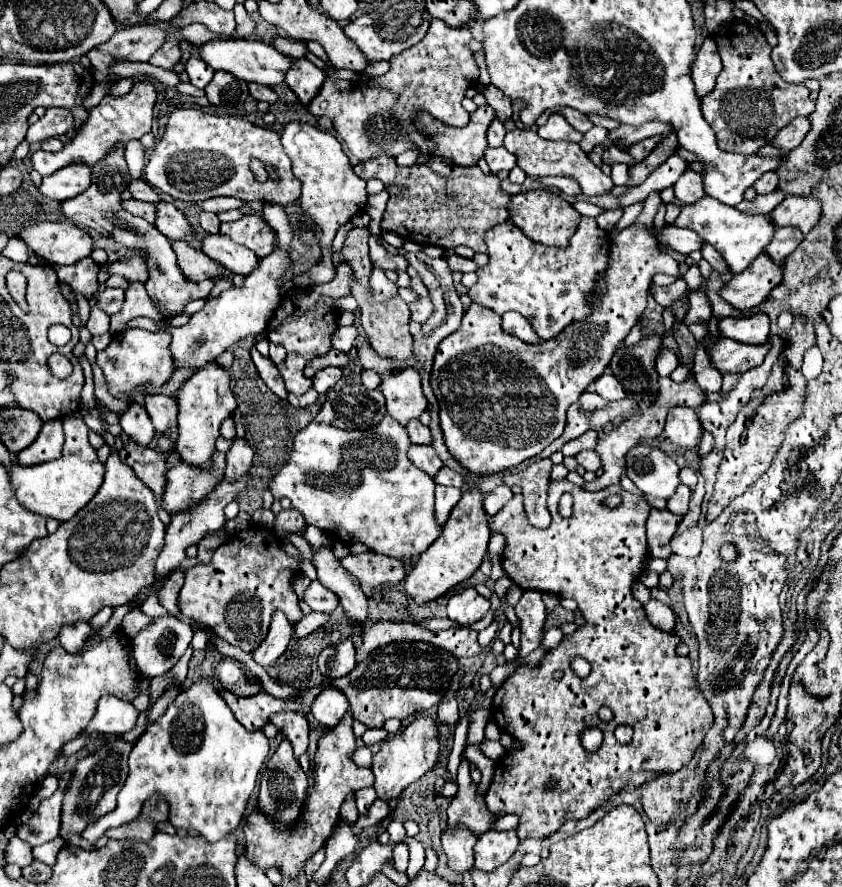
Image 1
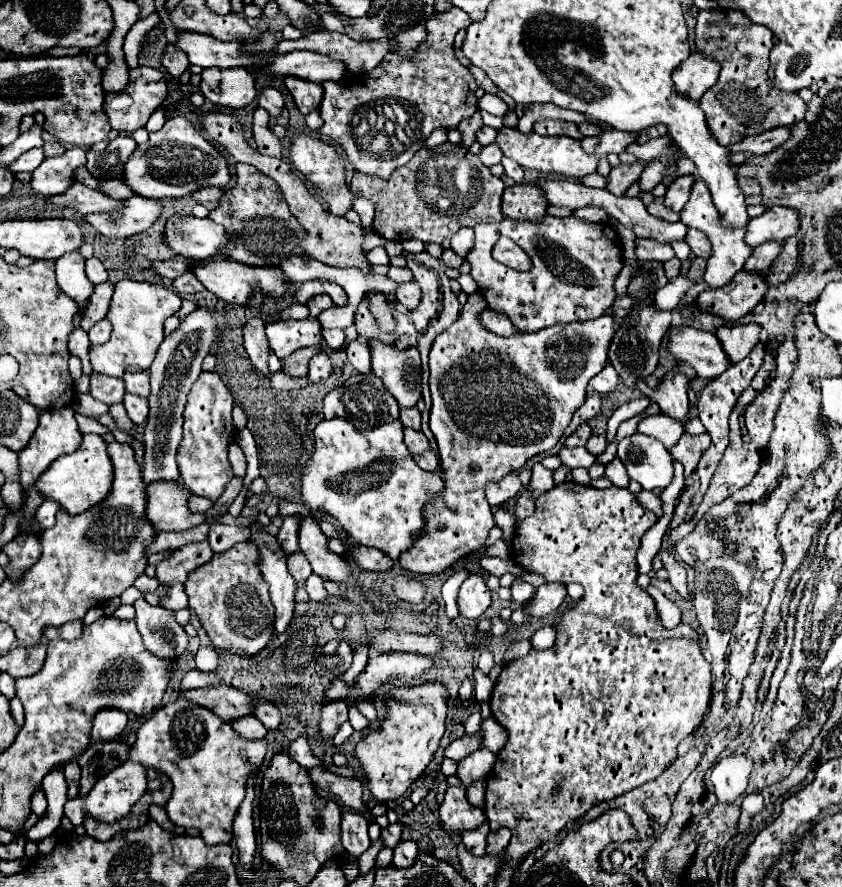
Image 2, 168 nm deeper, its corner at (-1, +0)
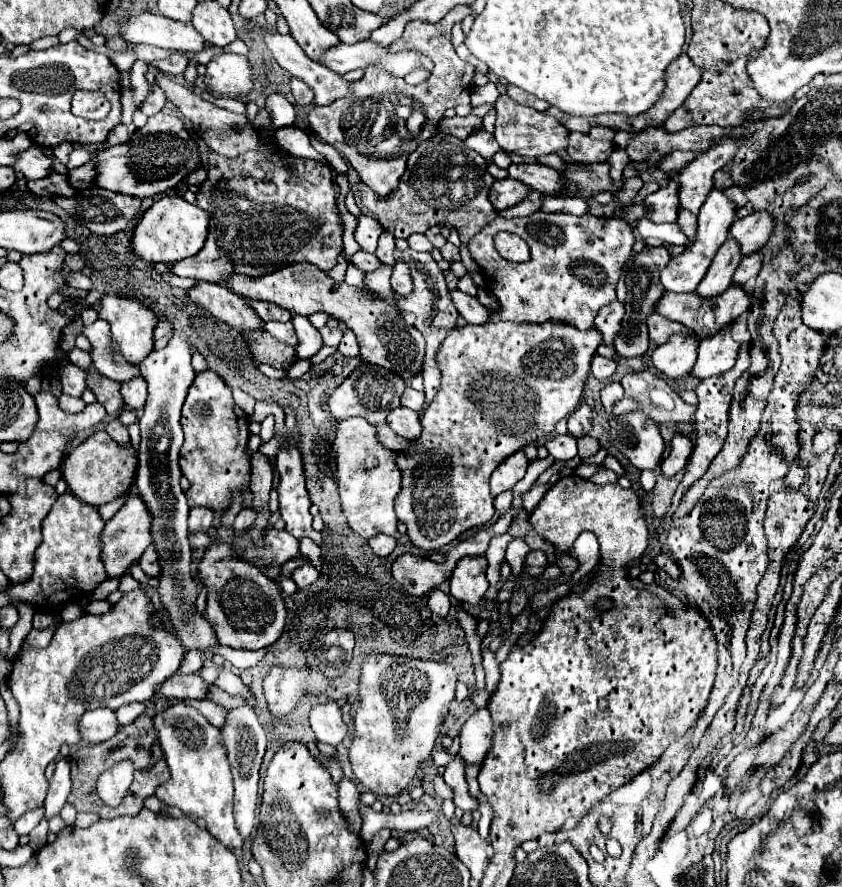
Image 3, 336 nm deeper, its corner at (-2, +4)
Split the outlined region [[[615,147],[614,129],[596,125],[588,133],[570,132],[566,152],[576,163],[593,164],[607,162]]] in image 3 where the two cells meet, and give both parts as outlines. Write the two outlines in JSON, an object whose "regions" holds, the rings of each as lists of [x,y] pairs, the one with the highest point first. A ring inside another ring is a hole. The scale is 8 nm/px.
{"regions":[[[[603,125],[592,126],[589,129],[588,136],[593,138],[593,140],[614,141],[614,129]]],[[[574,131],[569,133],[566,152],[576,163],[593,164],[607,162],[615,147],[614,141],[593,140],[588,133]]]]}

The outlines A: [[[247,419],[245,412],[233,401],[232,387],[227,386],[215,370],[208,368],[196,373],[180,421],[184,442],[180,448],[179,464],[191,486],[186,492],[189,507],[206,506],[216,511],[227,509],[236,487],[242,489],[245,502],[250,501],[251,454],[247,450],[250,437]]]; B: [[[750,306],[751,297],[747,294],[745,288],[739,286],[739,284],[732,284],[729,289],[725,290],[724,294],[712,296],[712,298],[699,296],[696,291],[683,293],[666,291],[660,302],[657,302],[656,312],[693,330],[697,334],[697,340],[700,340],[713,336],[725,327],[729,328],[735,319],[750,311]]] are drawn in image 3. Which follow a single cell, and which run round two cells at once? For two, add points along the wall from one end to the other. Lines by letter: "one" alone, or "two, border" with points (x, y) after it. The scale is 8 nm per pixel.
A: one
B: one

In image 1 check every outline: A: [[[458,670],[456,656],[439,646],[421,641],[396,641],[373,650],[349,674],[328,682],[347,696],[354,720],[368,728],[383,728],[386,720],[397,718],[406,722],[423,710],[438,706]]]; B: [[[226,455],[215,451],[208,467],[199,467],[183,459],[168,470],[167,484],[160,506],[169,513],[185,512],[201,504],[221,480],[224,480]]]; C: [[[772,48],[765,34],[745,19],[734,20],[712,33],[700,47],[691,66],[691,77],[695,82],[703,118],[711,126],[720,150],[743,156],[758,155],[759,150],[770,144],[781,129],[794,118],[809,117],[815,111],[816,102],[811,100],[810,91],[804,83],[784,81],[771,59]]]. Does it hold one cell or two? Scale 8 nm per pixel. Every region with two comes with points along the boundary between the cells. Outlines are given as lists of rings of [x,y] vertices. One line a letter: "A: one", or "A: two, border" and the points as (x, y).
A: one
B: one
C: two, border (711, 34), (721, 59), (721, 69), (715, 80), (715, 85), (708, 93), (700, 97)

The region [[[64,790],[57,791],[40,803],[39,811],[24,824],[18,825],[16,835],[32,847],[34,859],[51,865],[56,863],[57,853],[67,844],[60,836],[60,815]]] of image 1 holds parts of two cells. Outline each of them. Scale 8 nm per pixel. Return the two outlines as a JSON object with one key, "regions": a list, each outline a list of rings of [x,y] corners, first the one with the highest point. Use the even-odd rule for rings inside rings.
{"regions":[[[[64,790],[57,791],[40,803],[39,811],[24,824],[18,825],[16,835],[20,840],[27,842],[28,846],[40,846],[51,842],[60,835],[60,815]]],[[[57,835],[57,838],[51,840],[51,842],[32,847],[33,857],[52,867],[56,863],[57,853],[66,845],[65,840]]]]}

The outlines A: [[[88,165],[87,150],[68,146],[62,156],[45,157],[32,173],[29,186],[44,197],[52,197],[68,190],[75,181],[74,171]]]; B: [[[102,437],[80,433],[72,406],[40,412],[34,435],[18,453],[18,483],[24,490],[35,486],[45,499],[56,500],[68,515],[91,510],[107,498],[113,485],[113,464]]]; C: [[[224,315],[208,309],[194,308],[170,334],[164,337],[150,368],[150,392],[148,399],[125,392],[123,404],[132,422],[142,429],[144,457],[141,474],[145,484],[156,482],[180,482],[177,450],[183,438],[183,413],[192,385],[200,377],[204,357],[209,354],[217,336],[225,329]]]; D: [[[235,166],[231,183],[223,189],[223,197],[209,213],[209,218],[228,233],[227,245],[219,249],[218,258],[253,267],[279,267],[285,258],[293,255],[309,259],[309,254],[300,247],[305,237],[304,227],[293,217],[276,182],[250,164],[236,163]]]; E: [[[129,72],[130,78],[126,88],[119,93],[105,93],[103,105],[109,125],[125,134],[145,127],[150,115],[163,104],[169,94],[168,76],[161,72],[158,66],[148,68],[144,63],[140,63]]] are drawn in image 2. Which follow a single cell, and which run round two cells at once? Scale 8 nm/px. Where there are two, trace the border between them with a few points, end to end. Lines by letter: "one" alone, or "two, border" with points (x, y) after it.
A: one
B: two, border (83, 435), (80, 445), (70, 453), (60, 455), (41, 474), (35, 485)
C: two, border (147, 399), (148, 413), (146, 421), (141, 428)
D: one
E: one

